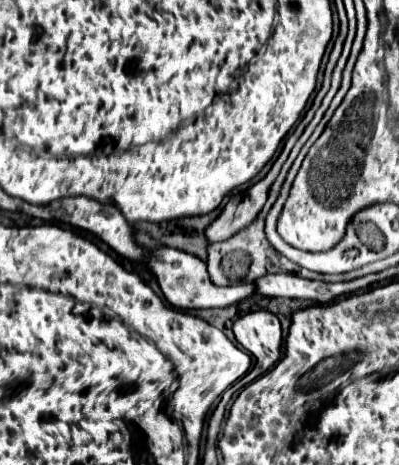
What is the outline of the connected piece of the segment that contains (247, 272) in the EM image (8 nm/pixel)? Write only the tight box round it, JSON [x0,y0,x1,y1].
[207,206,321,286]

